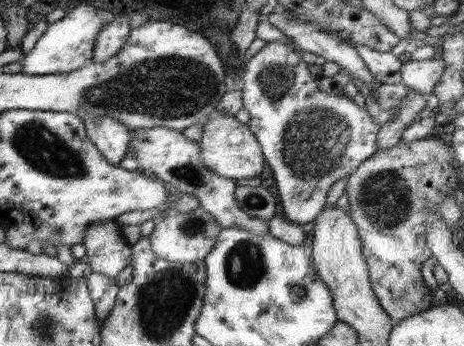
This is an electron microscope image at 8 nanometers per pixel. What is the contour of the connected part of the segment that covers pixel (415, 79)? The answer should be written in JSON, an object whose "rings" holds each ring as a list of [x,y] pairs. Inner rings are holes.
{"rings":[[[443,57],[411,59],[402,64],[401,82],[409,88],[416,89],[417,93],[427,96],[432,94],[432,89],[445,72],[445,68],[447,63]]]}

